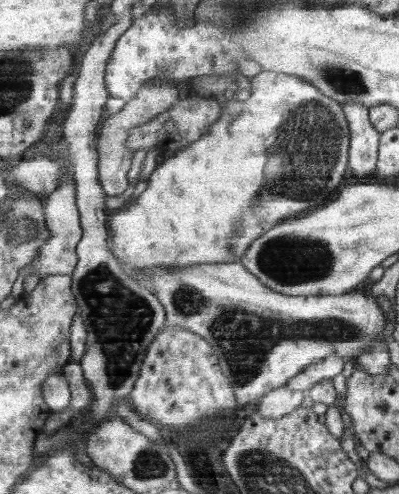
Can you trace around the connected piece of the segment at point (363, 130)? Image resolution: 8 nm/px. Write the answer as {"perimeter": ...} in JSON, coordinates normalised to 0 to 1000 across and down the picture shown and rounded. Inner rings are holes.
{"perimeter":[[[872,206],[862,223],[880,265],[877,346],[887,346],[897,358],[922,358],[945,346],[957,273],[927,245],[925,217]]]}

